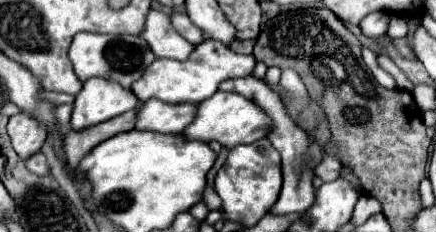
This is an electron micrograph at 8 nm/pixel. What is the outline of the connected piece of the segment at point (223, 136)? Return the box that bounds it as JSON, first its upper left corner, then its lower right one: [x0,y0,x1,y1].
[183,92,273,148]

